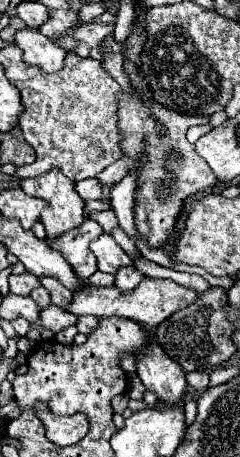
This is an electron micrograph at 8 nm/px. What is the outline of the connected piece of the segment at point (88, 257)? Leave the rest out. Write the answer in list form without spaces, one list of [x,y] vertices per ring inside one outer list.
[[[85,220],[81,228],[73,228],[73,232],[65,232],[61,240],[47,240],[47,244],[55,252],[61,252],[61,256],[69,262],[69,266],[73,268],[73,272],[77,272],[77,276],[87,280],[97,270],[97,260],[89,250],[89,244],[97,240],[101,234],[103,230],[95,220]]]

